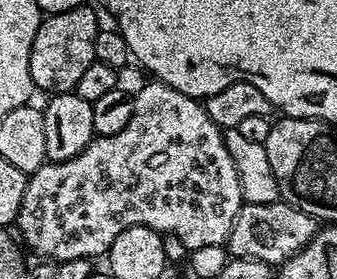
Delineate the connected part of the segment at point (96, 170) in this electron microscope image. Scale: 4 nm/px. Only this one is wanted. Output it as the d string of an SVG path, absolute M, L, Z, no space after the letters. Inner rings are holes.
M161 82L149 83L144 85L139 92L133 93L132 118L128 122L128 126L124 126L124 130L120 130L120 134L97 137L88 147L80 150L80 154L76 154L76 158L68 158L64 162L56 162L55 164L48 162L40 170L29 173L24 190L24 202L18 211L16 229L18 228L19 233L17 232L17 235L20 237L21 243L27 249L30 247L35 252L35 257L55 262L71 260L72 258L94 260L99 258L98 256L105 257L109 253L112 242L116 242L116 238L121 232L132 226L144 226L160 233L176 234L176 237L180 238L186 247L187 253L190 254L200 251L201 248L214 248L217 244L219 246L225 245L236 214L241 210L244 201L240 178L237 176L236 163L233 162L232 156L228 152L228 146L225 145L223 129L218 128L216 122L212 122L212 118L208 118L205 107L195 97L186 96L180 90Z

